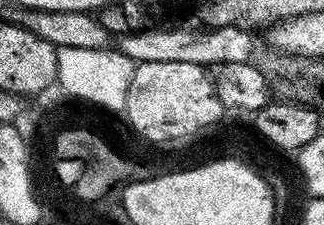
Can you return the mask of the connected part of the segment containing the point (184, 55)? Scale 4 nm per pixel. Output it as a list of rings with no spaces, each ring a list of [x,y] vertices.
[[[196,26],[197,28],[149,28],[146,32],[133,32],[130,36],[122,35],[119,50],[127,58],[136,61],[137,64],[143,62],[195,62],[212,66],[223,62],[253,62],[257,56],[257,40],[252,31],[247,28],[236,28],[235,26],[223,26],[222,28],[207,28]]]

